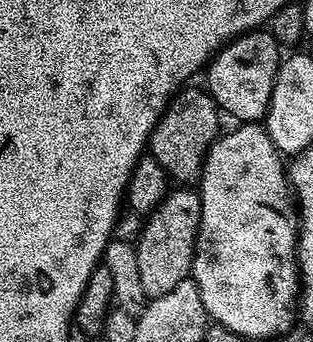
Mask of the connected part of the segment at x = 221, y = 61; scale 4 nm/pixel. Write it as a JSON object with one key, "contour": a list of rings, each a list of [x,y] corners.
{"contour":[[[269,29],[247,31],[225,44],[209,60],[207,70],[204,72],[204,75],[206,74],[204,86],[226,116],[234,115],[241,123],[264,120],[265,114],[269,111],[271,89],[275,85],[275,77],[282,58],[282,48]]]}

